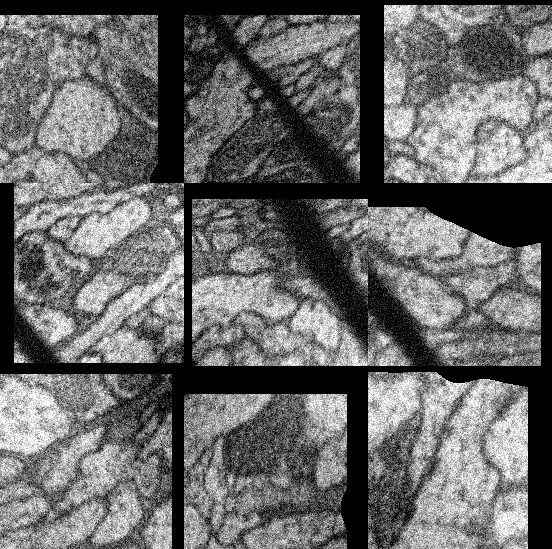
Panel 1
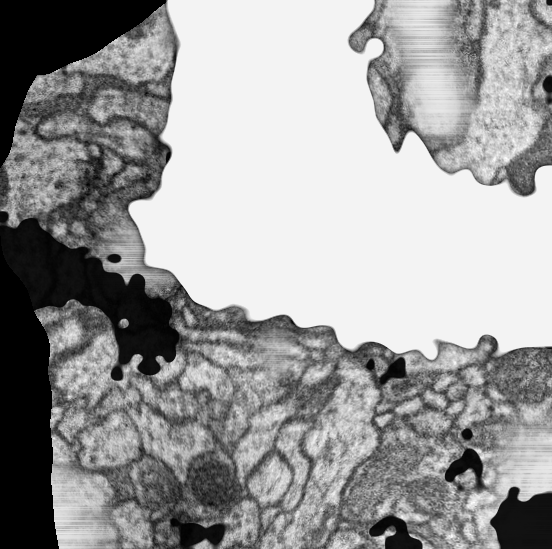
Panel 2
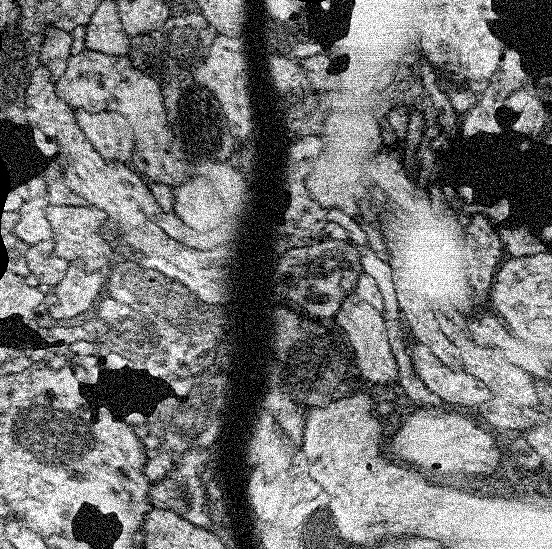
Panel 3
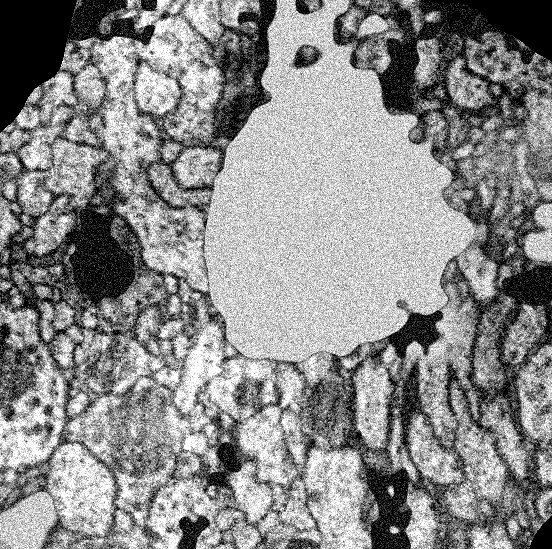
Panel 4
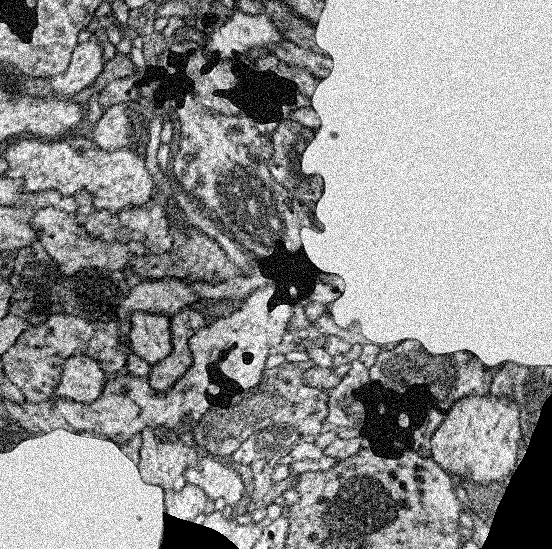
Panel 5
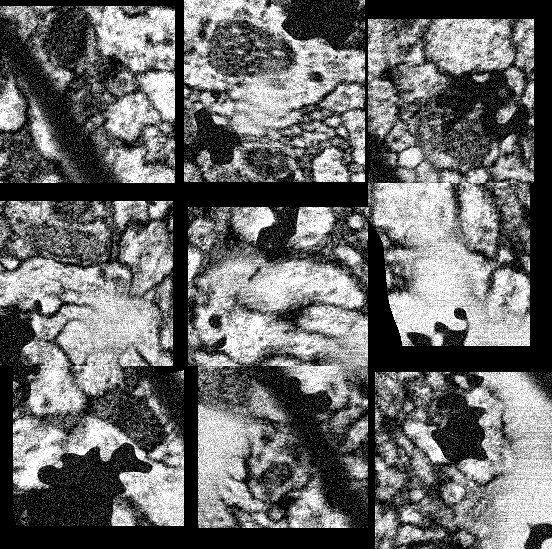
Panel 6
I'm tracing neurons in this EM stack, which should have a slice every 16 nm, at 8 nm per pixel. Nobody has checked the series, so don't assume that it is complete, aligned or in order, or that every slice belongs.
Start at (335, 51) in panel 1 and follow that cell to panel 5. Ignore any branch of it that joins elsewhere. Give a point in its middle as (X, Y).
(370, 353)

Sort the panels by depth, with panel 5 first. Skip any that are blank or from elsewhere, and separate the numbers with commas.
5, 4, 3, 2, 6, 1

